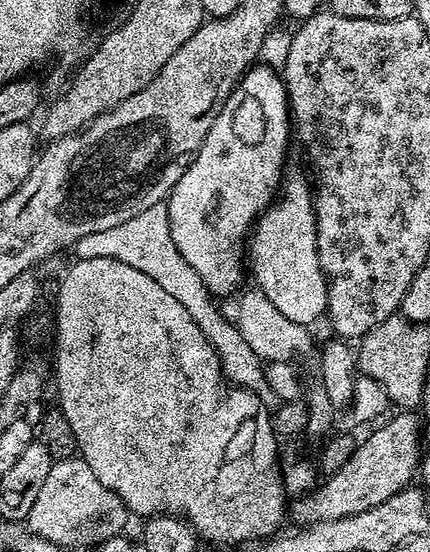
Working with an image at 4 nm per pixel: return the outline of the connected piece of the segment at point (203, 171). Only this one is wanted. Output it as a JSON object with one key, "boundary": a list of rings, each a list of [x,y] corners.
{"boundary":[[[259,67],[248,68],[238,84],[231,89],[213,126],[209,126],[209,134],[205,134],[199,151],[192,158],[191,165],[185,174],[181,174],[165,201],[169,230],[177,250],[181,250],[181,258],[185,258],[185,262],[197,270],[197,278],[205,282],[207,291],[215,298],[240,291],[243,272],[245,276],[245,241],[255,227],[256,220],[276,199],[285,176],[283,159],[287,156],[287,135],[290,137],[293,132],[289,123],[287,87],[283,85],[282,75],[274,67]]]}

